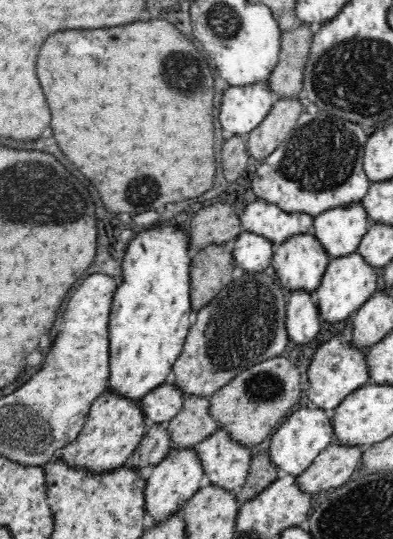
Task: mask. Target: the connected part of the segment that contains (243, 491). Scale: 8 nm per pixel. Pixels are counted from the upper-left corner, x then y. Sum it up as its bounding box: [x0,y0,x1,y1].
[233,452,280,505]

